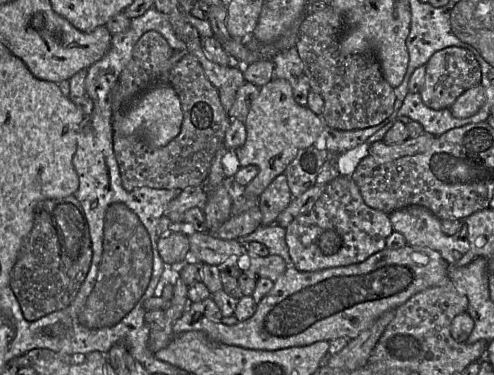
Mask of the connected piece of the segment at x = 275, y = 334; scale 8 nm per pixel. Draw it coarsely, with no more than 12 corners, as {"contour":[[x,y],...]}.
{"contour":[[436,250],[287,267],[248,320],[194,314],[173,333],[267,351],[351,340],[446,285]]}

